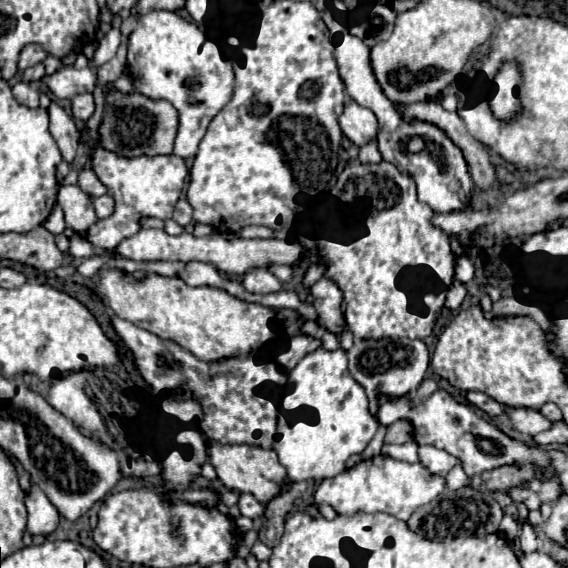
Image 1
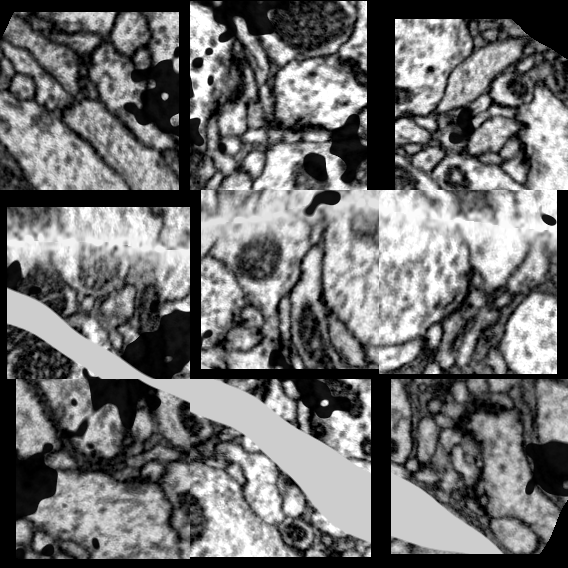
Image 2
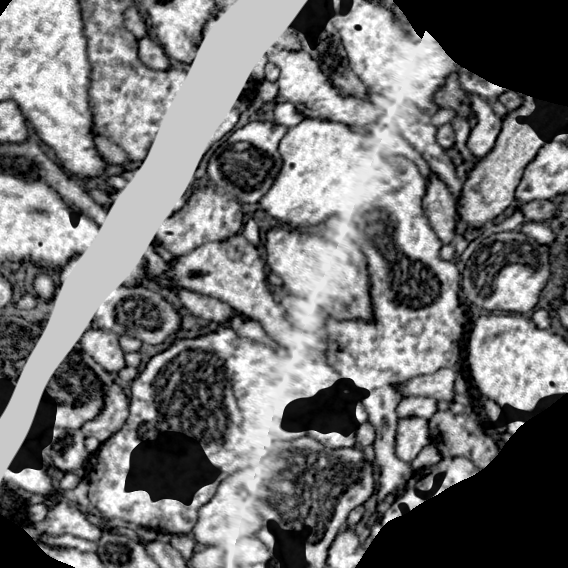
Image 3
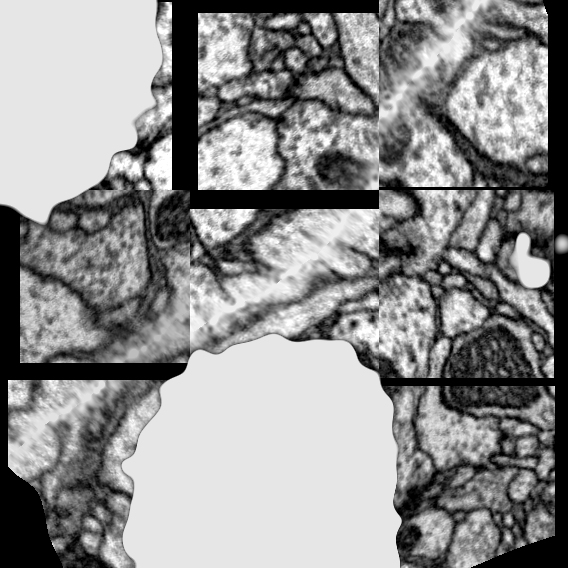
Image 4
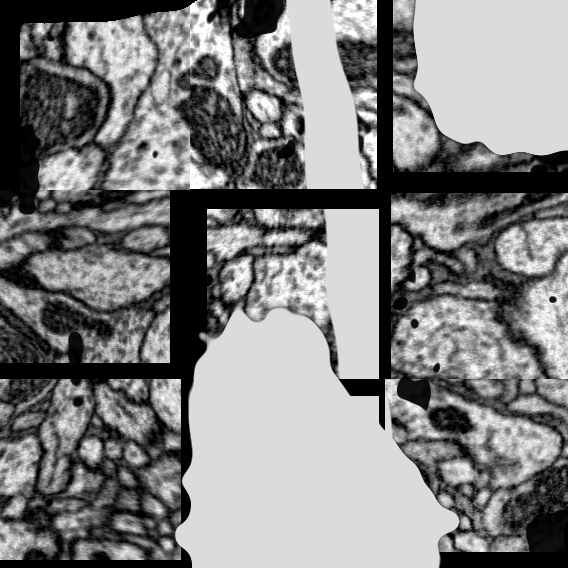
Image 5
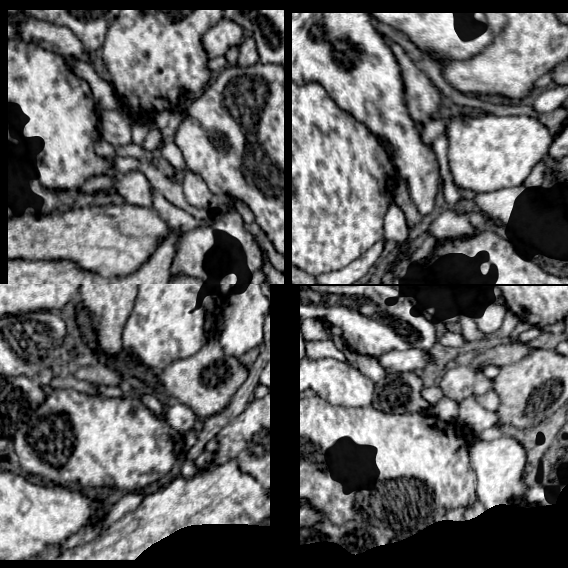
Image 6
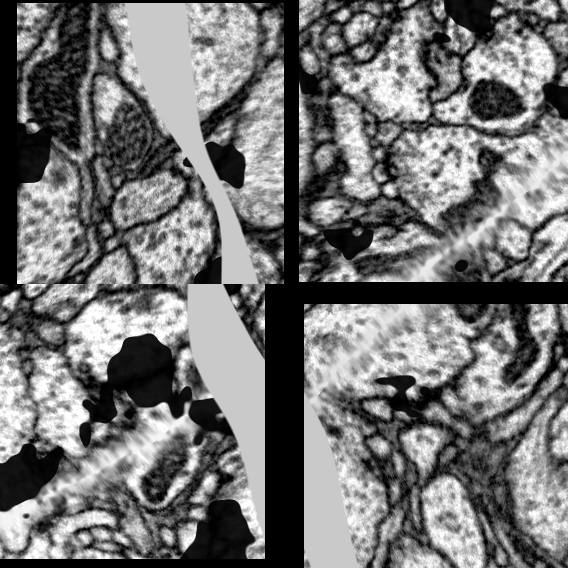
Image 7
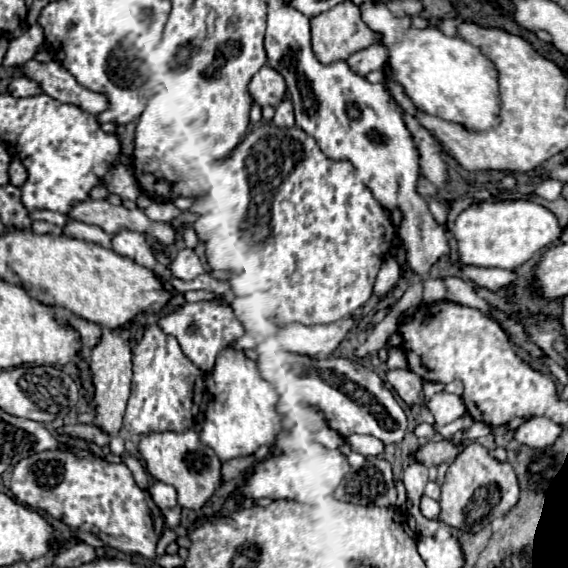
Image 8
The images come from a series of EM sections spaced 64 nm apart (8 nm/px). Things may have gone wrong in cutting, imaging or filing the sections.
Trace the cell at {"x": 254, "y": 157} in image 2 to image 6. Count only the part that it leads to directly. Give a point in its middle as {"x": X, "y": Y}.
{"x": 170, "y": 151}

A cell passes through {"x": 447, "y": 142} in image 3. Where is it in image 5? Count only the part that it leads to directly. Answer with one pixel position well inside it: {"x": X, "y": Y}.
{"x": 135, "y": 456}

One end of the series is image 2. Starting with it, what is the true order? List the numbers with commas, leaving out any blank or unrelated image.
2, 6, 8, 7, 1, 5, 4, 3

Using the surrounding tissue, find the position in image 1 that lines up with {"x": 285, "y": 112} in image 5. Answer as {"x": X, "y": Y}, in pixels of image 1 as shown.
{"x": 390, "y": 133}

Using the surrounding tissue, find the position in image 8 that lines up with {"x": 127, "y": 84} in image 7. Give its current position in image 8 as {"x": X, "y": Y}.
{"x": 1, "y": 370}

